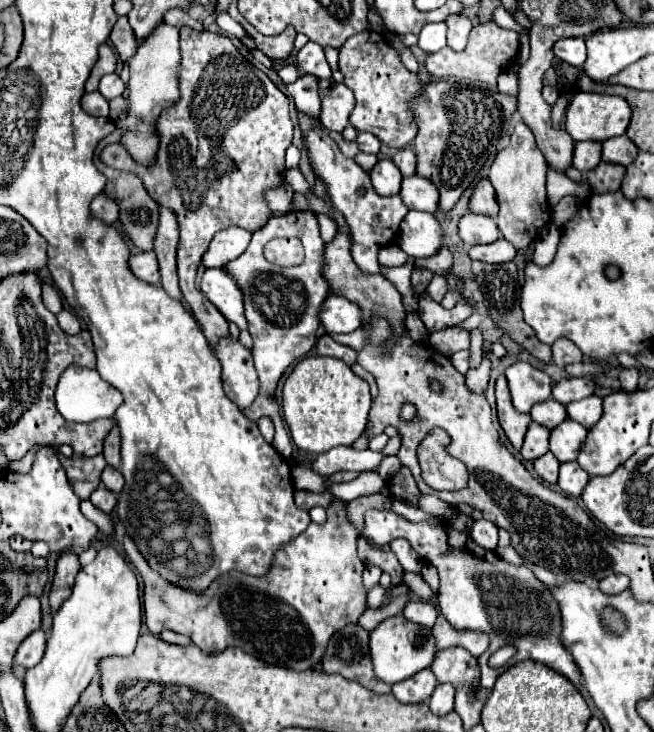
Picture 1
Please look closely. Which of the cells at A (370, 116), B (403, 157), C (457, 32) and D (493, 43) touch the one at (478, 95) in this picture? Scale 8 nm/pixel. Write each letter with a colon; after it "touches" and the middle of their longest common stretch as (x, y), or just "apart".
A: touches (413, 113)
B: touches (416, 161)
C: apart
D: touches (469, 82)

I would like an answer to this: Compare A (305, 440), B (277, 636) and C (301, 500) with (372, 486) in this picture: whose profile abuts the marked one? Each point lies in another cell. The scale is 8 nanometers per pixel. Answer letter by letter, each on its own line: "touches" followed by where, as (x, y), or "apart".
A: apart
B: touches (341, 499)
C: touches (331, 492)

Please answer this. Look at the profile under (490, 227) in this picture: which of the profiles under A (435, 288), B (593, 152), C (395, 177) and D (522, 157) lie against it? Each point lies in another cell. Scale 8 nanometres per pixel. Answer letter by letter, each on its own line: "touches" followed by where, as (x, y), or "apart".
A: apart
B: apart
C: apart
D: touches (497, 227)

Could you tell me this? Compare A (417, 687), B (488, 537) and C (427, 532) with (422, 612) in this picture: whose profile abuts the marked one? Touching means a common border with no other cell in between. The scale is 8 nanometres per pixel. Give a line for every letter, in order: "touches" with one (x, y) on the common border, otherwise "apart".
A: apart
B: apart
C: touches (437, 606)

